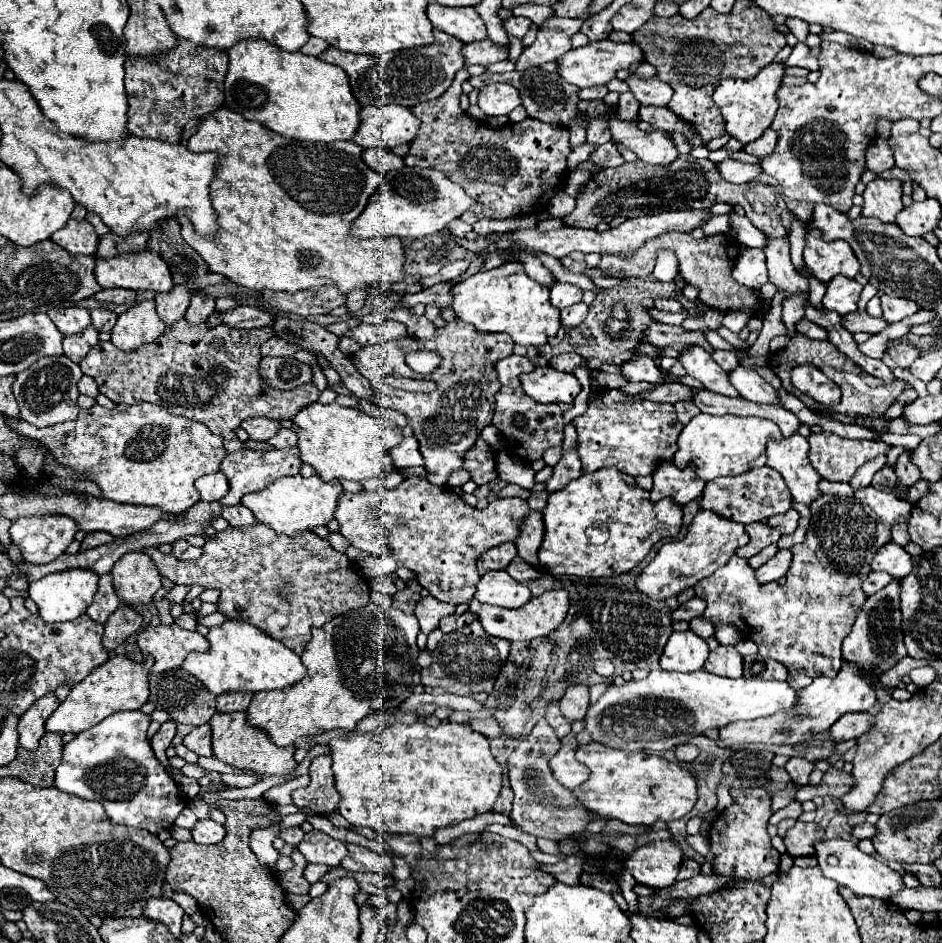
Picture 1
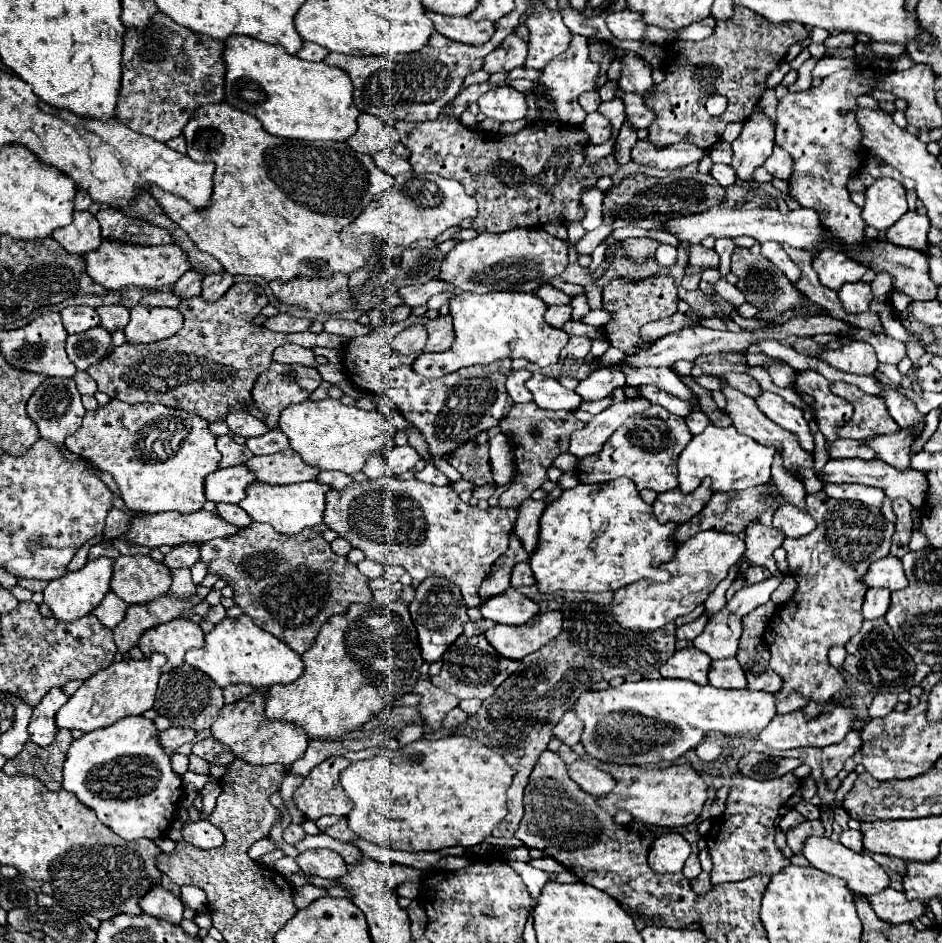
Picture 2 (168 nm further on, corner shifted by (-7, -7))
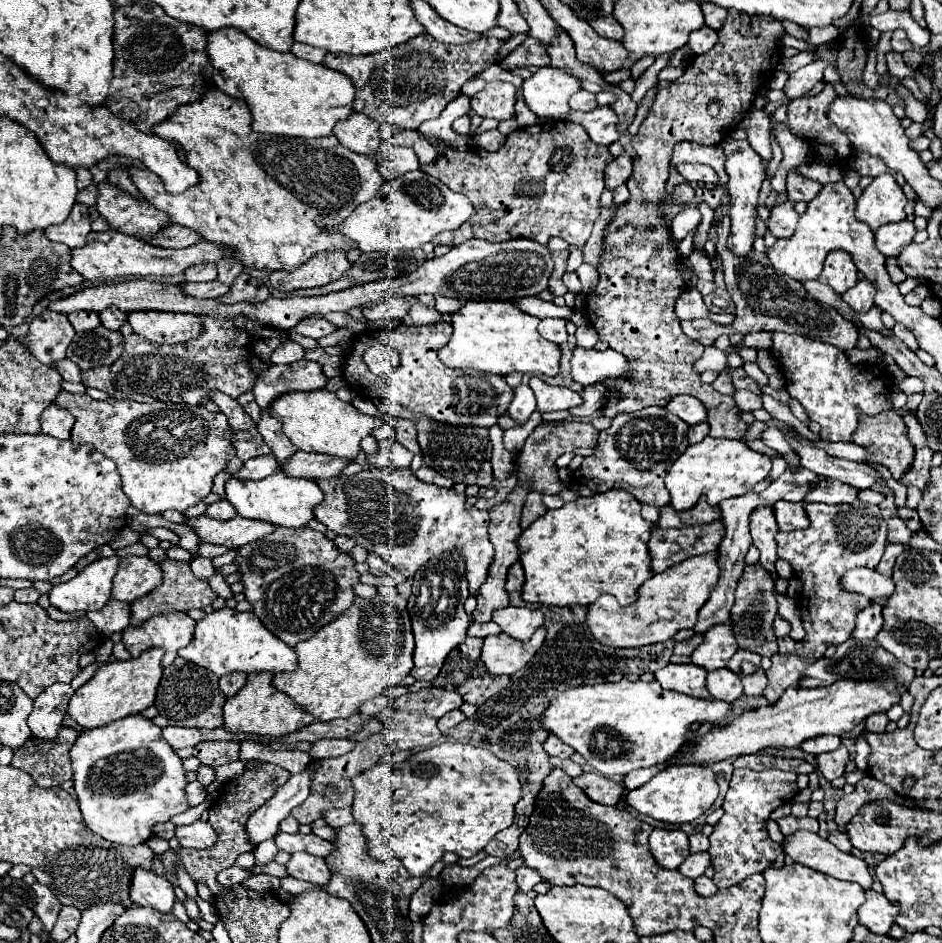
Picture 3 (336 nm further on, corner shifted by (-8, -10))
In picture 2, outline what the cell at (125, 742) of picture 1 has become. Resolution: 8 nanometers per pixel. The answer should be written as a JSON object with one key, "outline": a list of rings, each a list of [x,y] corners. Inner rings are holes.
{"outline":[[[128,716],[120,722],[114,722],[112,726],[88,732],[82,738],[74,740],[66,754],[62,786],[76,794],[84,806],[96,812],[104,826],[108,826],[124,840],[154,840],[158,836],[164,836],[174,822],[174,814],[182,798],[182,778],[170,768],[170,756],[158,742],[158,730],[154,722],[144,716]]]}

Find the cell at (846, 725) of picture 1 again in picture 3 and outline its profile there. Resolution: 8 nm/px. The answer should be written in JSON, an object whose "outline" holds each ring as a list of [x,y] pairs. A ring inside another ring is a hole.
{"outline":[[[841,745],[841,747],[835,749],[835,751],[817,755],[817,767],[819,767],[821,775],[823,775],[827,781],[833,781],[833,779],[841,777],[841,775],[845,773],[847,761],[849,761],[849,751],[847,751],[845,745]]]}

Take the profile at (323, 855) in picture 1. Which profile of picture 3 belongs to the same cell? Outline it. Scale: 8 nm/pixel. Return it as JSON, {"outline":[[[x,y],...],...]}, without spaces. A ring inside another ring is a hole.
{"outline":[[[293,853],[287,863],[287,871],[295,879],[311,881],[317,885],[327,885],[331,877],[329,867],[325,865],[325,859],[313,857],[309,853]]]}

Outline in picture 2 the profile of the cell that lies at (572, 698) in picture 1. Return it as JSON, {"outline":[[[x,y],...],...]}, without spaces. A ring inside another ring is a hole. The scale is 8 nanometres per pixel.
{"outline":[[[568,710],[562,720],[554,726],[554,738],[562,740],[566,746],[574,746],[580,742],[580,736],[582,736],[582,730],[580,730],[580,720],[572,714],[572,710]]]}

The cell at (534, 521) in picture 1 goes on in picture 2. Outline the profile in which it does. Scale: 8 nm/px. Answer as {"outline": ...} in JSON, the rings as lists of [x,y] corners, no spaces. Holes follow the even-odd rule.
{"outline":[[[524,500],[518,508],[518,518],[516,518],[516,526],[514,526],[514,532],[516,536],[522,540],[524,548],[528,554],[532,554],[532,550],[536,548],[536,538],[538,538],[538,528],[540,528],[540,514],[544,512],[546,504],[540,500]]]}

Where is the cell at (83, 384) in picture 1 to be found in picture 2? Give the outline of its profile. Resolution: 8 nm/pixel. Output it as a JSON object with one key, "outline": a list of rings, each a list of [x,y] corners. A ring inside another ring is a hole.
{"outline":[[[76,372],[72,378],[74,378],[76,388],[78,388],[80,394],[94,394],[94,392],[98,390],[98,388],[96,388],[96,382],[94,382],[92,376],[86,374],[86,372]]]}

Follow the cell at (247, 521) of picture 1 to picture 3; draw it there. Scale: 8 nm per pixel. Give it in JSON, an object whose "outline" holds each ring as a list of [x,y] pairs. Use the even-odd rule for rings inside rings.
{"outline":[[[225,499],[225,501],[219,501],[219,503],[215,503],[215,505],[209,505],[205,515],[213,517],[213,519],[231,519],[233,515],[237,515],[237,511],[235,511],[235,509],[231,507],[231,503]]]}

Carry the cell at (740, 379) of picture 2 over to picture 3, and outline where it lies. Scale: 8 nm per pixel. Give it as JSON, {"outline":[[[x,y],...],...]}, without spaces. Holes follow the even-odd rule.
{"outline":[[[739,389],[735,393],[735,403],[741,411],[755,411],[755,409],[761,409],[763,407],[763,401],[761,401],[761,395],[749,391],[749,389]]]}

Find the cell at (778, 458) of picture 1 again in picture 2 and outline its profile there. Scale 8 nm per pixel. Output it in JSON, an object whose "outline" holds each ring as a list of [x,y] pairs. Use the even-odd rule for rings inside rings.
{"outline":[[[724,386],[722,392],[728,398],[726,412],[740,434],[746,434],[760,444],[779,449],[786,468],[790,464],[814,466],[814,458],[808,458],[808,454],[800,450],[796,438],[792,438],[792,434],[788,434],[786,430],[780,430],[774,422],[768,422],[768,418],[764,418],[752,398],[740,394],[738,390],[732,390],[730,386]]]}

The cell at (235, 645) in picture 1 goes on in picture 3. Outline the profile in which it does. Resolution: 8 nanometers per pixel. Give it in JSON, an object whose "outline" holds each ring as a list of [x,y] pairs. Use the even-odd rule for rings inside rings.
{"outline":[[[219,609],[209,611],[201,621],[197,621],[193,641],[179,649],[179,655],[185,661],[201,665],[213,671],[217,677],[225,677],[229,673],[261,673],[269,671],[277,673],[293,673],[297,669],[295,651],[285,645],[279,637],[269,633],[263,623],[253,613],[239,613],[235,609]]]}

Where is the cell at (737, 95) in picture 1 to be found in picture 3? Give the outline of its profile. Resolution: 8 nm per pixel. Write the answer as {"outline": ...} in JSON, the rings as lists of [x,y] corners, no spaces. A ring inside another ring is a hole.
{"outline":[[[727,137],[723,143],[727,161],[725,161],[725,171],[729,175],[727,189],[731,195],[731,233],[727,239],[727,247],[733,249],[735,255],[743,257],[753,249],[753,237],[755,237],[755,215],[757,215],[757,195],[761,189],[761,183],[765,179],[765,163],[763,157],[749,145],[747,139],[733,139]]]}

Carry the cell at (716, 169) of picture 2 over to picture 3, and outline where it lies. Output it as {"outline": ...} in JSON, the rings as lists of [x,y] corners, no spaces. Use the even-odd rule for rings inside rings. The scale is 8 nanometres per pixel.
{"outline":[[[685,163],[685,165],[679,165],[677,171],[685,177],[685,181],[691,181],[691,183],[715,183],[717,185],[717,173],[713,173],[713,169],[709,169],[707,165]]]}

